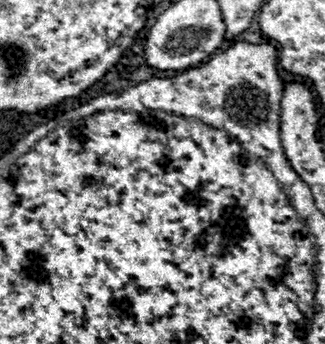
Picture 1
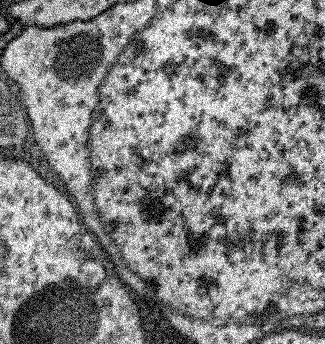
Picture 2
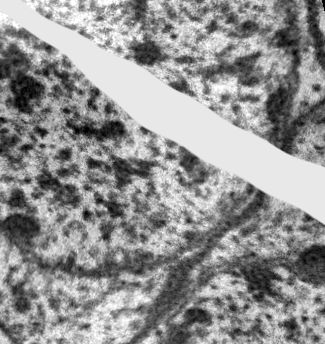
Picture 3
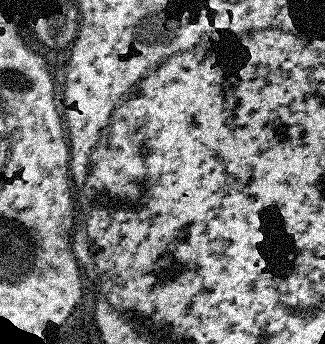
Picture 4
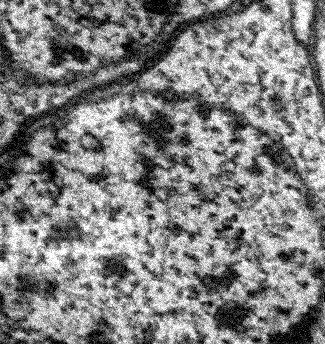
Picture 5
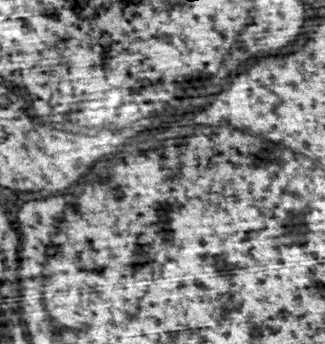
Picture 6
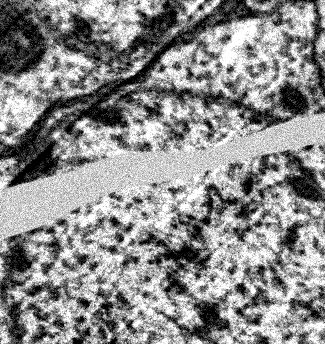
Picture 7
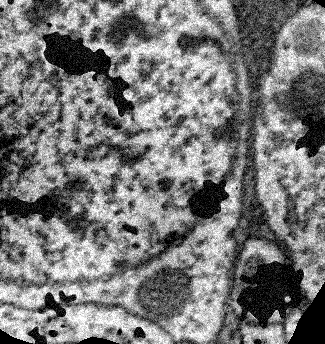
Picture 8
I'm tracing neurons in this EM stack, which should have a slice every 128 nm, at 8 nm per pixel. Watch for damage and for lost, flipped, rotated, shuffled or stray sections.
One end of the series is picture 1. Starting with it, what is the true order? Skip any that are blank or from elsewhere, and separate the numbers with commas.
1, 8, 2, 4, 7, 3, 5, 6

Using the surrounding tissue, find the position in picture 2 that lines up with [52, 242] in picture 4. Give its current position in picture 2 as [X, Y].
[103, 288]

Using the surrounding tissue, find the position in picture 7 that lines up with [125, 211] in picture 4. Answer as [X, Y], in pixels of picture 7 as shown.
[108, 132]

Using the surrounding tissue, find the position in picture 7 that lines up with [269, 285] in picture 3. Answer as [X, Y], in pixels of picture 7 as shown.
[69, 38]

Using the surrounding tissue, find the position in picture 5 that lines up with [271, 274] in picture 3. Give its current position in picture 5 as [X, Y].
[39, 40]

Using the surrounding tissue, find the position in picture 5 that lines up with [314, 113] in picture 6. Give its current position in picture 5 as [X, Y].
[256, 83]

